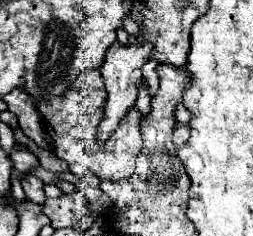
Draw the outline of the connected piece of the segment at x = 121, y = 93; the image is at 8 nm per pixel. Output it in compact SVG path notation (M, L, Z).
M130 38L130 46L120 46L120 44L110 46L110 50L106 54L106 62L100 68L100 74L102 74L102 80L104 80L104 86L106 86L106 94L108 96L106 96L106 104L104 104L104 118L102 118L102 122L98 126L98 132L96 132L96 142L108 142L108 138L118 128L120 120L134 106L134 102L138 98L136 80L142 78L140 68L148 60L150 52L152 52L152 46L138 46L134 38Z

